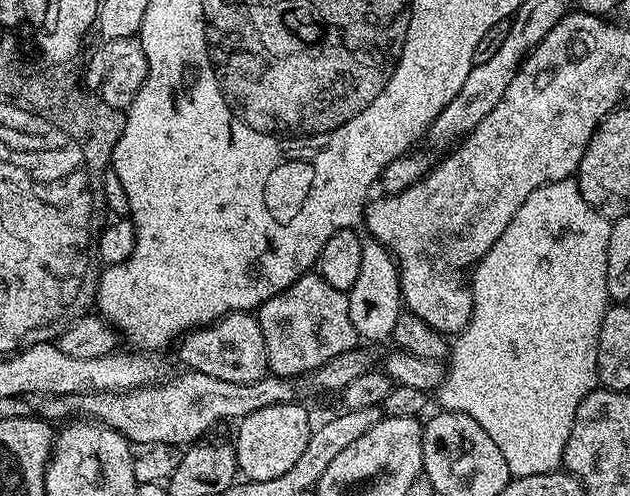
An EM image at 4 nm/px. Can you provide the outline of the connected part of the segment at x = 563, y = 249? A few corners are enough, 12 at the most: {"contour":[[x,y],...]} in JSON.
{"contour":[[573,177],[472,270],[438,406],[511,475],[598,386],[611,219]]}

